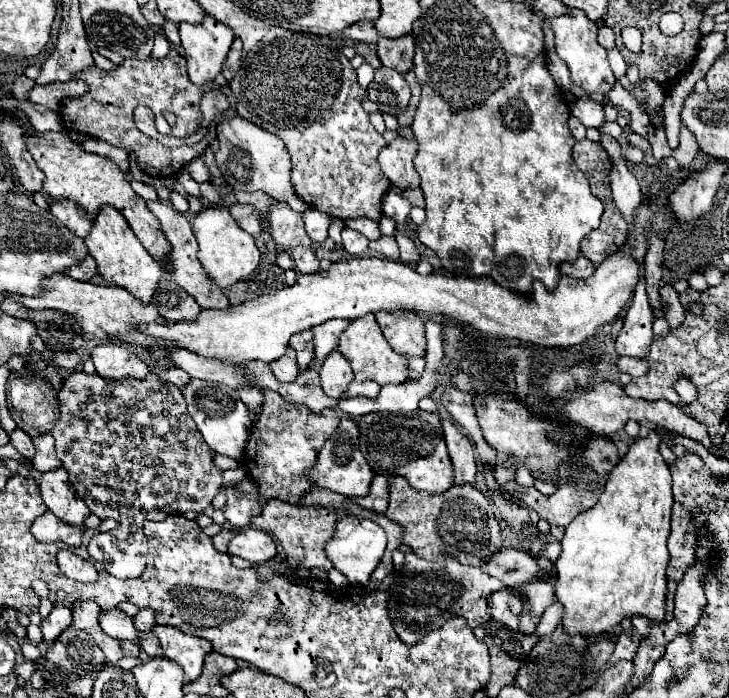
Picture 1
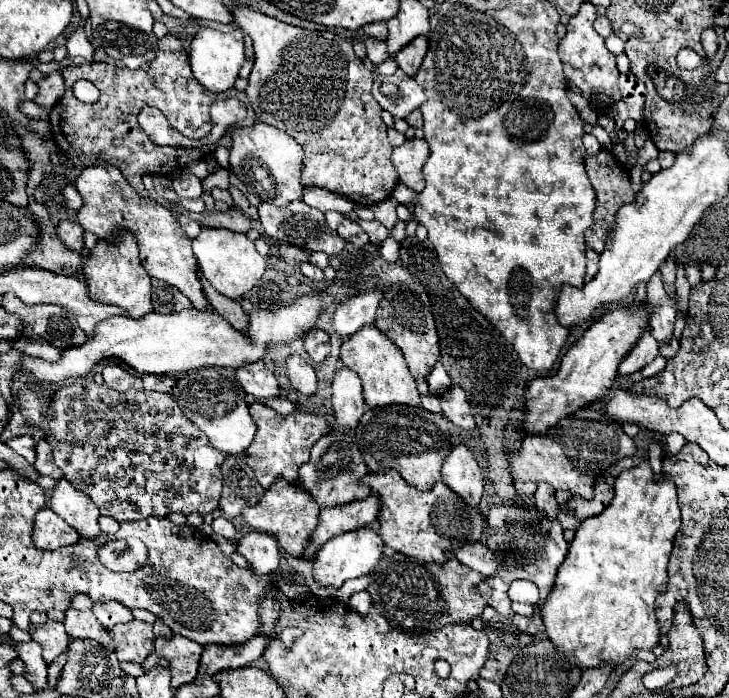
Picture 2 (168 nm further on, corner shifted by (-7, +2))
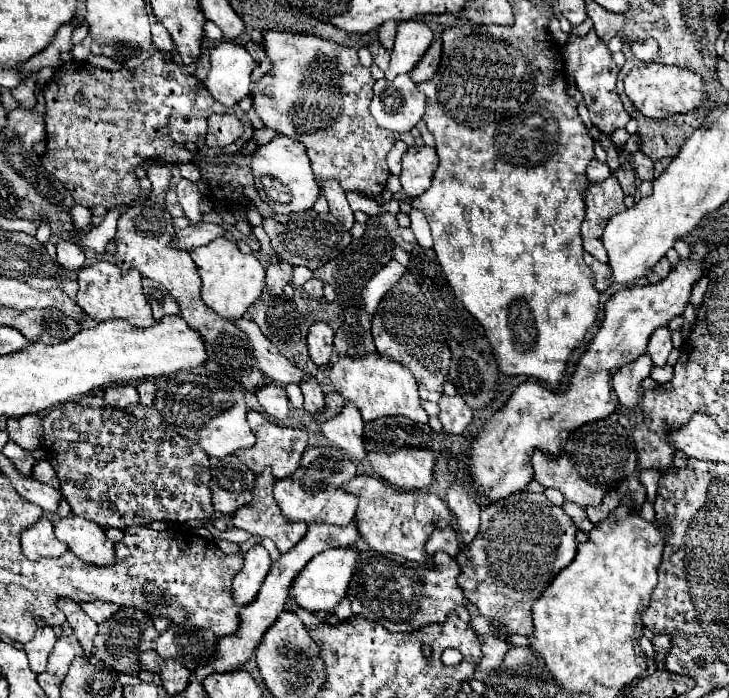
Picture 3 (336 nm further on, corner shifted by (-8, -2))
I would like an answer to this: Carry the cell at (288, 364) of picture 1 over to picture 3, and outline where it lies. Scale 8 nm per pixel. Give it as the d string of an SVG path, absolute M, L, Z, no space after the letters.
M307 376L299 386L301 386L301 392L303 392L303 396L305 396L305 406L303 406L303 408L305 408L309 414L319 412L319 410L325 406L325 394L323 394L323 390L321 390L317 378Z

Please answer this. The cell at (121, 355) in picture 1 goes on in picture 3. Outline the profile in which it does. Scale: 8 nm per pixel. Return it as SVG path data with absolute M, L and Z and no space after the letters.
M113 384L105 390L105 400L111 404L111 406L117 406L117 408L125 408L129 404L135 404L139 402L139 392L135 386L131 384Z

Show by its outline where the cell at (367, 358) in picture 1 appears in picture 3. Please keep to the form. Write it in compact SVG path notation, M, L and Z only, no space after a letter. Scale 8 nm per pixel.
M377 352L363 354L357 358L339 356L337 360L333 360L329 378L345 400L357 404L365 422L371 422L381 416L407 416L417 424L427 424L429 420L427 412L419 404L419 394L417 394L417 384L413 374L397 360L383 358Z

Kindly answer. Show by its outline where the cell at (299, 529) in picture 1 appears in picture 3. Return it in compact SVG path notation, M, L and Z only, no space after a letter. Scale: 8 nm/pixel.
M263 470L261 476L255 480L255 496L253 502L249 506L243 506L241 510L237 510L231 518L235 528L247 530L249 534L257 534L263 538L271 538L275 542L275 546L279 548L281 554L289 552L307 532L307 524L305 522L287 522L285 516L281 514L275 498L273 498L273 484L275 484L275 476L271 474L271 470Z

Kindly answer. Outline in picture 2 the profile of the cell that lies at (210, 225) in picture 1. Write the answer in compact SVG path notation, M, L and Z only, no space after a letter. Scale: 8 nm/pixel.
M216 228L202 230L192 240L192 250L198 258L202 276L220 294L224 294L226 298L234 298L234 300L240 300L246 292L250 292L258 284L258 280L262 278L264 268L266 268L266 258L256 252L254 242L248 240L244 234L238 234L238 232L216 230Z

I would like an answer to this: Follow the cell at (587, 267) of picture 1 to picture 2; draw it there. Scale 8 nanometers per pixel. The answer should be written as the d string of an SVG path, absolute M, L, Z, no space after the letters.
M586 250L586 282L590 278L594 278L594 274L598 272L598 254L594 250Z

